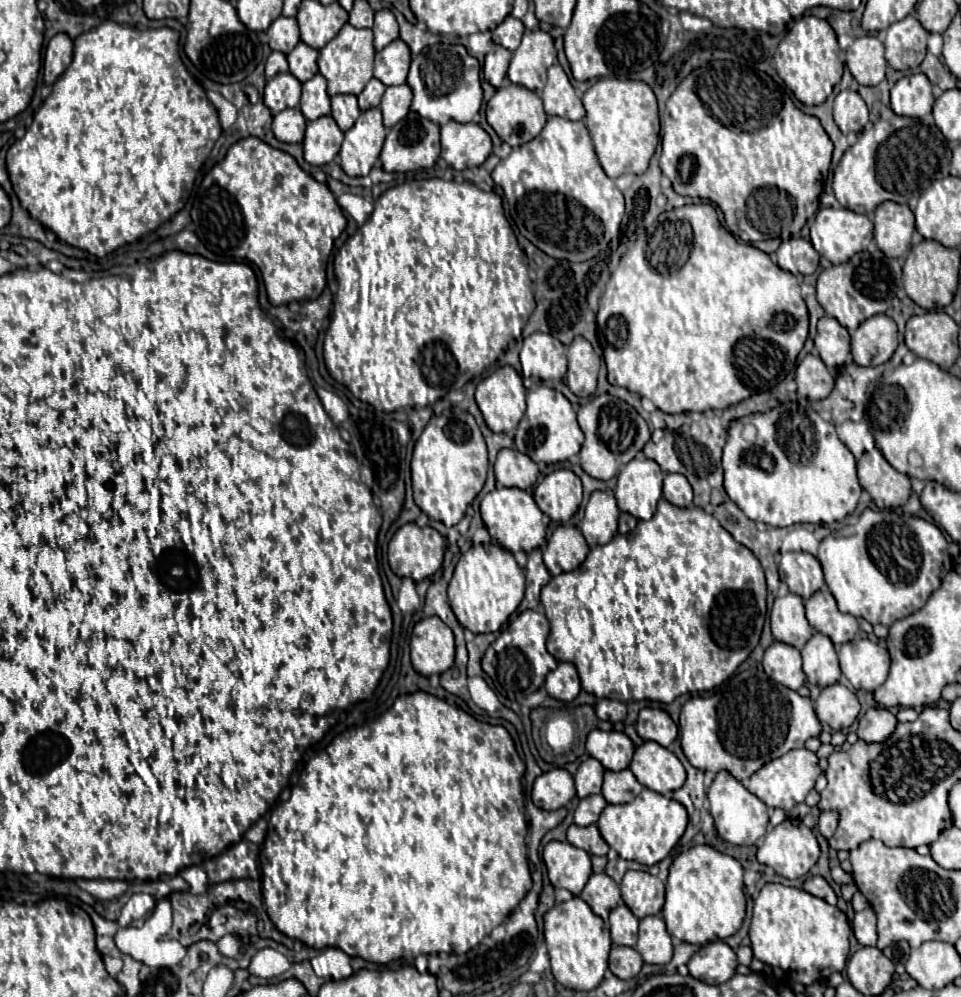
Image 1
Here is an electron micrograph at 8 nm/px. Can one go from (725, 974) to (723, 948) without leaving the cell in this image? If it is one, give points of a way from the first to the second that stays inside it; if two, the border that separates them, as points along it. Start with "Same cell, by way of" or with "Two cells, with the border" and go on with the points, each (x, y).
Same cell, by way of (723, 961)

